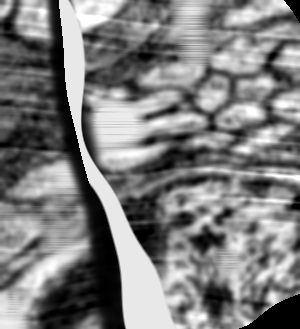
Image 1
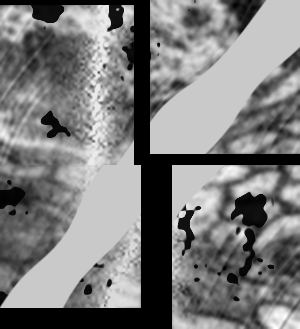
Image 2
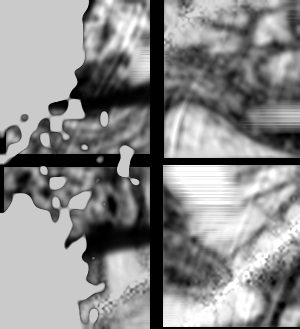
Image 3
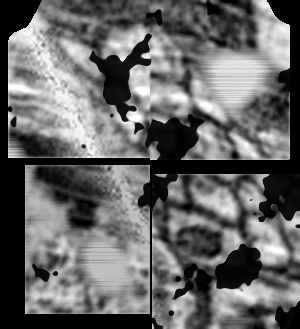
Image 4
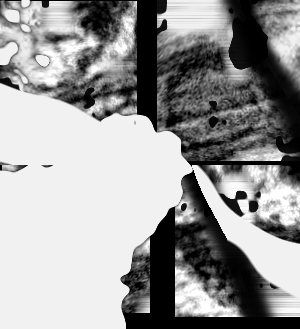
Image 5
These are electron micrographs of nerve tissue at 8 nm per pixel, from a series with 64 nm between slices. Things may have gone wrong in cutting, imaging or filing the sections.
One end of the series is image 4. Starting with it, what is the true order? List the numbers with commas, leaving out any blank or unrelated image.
4, 3, 1, 2, 5

